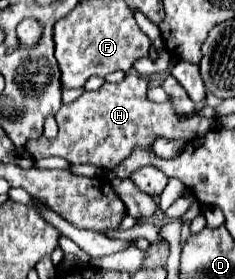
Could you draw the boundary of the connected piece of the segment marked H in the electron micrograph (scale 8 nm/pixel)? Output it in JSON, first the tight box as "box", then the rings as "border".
{"box":[24,72,214,170],"border":[[[130,72],[118,84],[104,84],[96,92],[84,92],[78,100],[58,110],[56,138],[40,136],[36,140],[28,140],[24,144],[24,150],[32,158],[58,156],[68,160],[70,164],[92,164],[100,170],[114,170],[122,164],[122,160],[126,160],[132,154],[134,148],[148,148],[160,136],[168,140],[188,142],[192,138],[204,136],[214,128],[214,120],[208,120],[200,114],[180,118],[178,114],[174,114],[174,108],[170,104],[150,102],[146,90],[146,78],[142,78],[136,72]]]}

